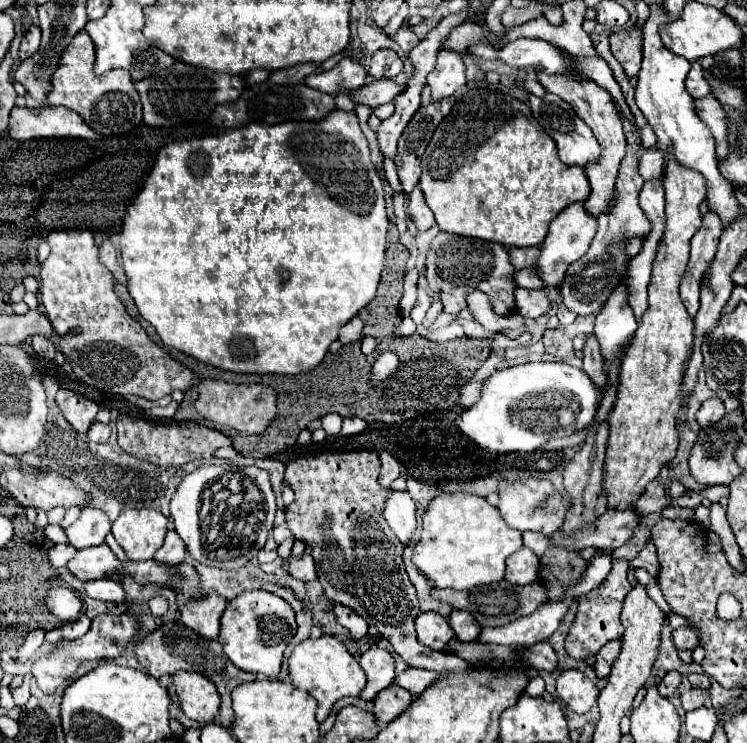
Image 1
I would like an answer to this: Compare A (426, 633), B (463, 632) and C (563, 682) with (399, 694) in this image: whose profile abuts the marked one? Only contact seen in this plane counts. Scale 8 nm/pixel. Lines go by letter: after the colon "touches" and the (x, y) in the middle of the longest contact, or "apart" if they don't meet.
A: apart
B: apart
C: apart

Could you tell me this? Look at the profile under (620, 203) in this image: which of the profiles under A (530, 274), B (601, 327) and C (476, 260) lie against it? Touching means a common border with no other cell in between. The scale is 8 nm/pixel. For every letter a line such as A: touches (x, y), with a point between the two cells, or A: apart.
A: apart
B: touches (612, 292)
C: apart

